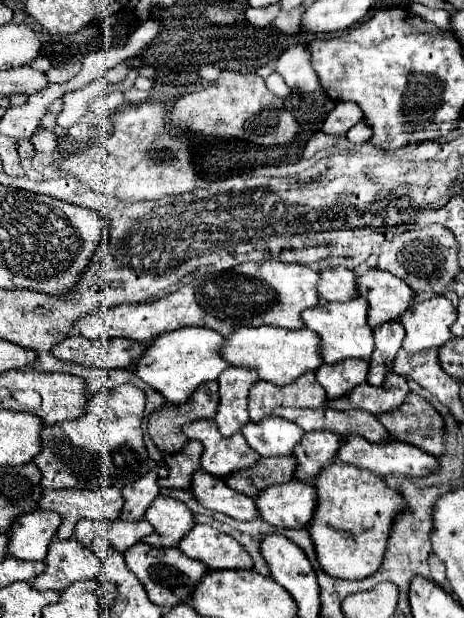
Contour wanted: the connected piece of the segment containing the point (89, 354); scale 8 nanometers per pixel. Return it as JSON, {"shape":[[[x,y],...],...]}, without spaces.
{"shape":[[[71,335],[61,343],[53,345],[51,355],[61,361],[79,363],[87,367],[119,369],[129,367],[145,349],[147,349],[145,343],[123,337],[85,339],[81,335]]]}

